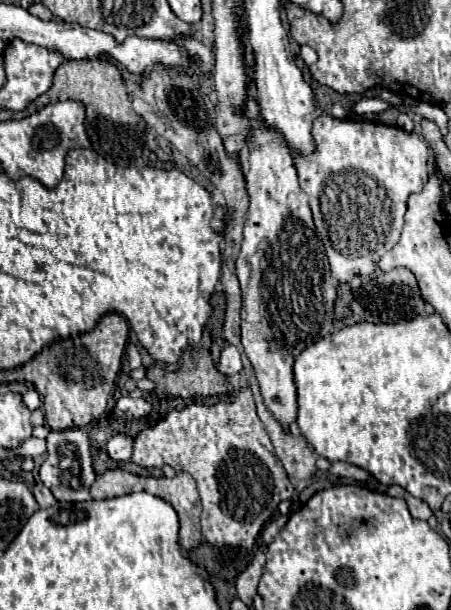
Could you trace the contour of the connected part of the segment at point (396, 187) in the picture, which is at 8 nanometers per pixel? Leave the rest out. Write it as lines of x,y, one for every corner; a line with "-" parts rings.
318,115
314,119
312,137
316,149
308,155
296,155
296,151
292,151
292,157
298,169
300,187
310,197
314,223
326,247
332,277
338,283
348,283
354,275
364,277
374,273
384,249
392,249
400,239
406,201
412,193
420,193
428,181
426,143
414,131
408,133
400,127
370,121
344,121
332,115

